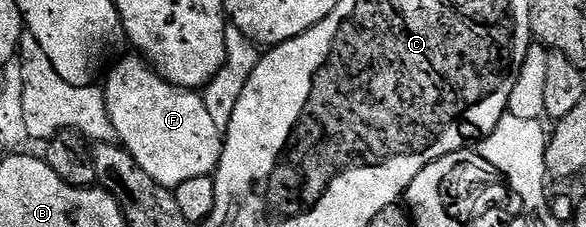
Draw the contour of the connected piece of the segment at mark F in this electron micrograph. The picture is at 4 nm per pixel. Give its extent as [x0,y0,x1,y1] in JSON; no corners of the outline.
[102,56,224,188]

